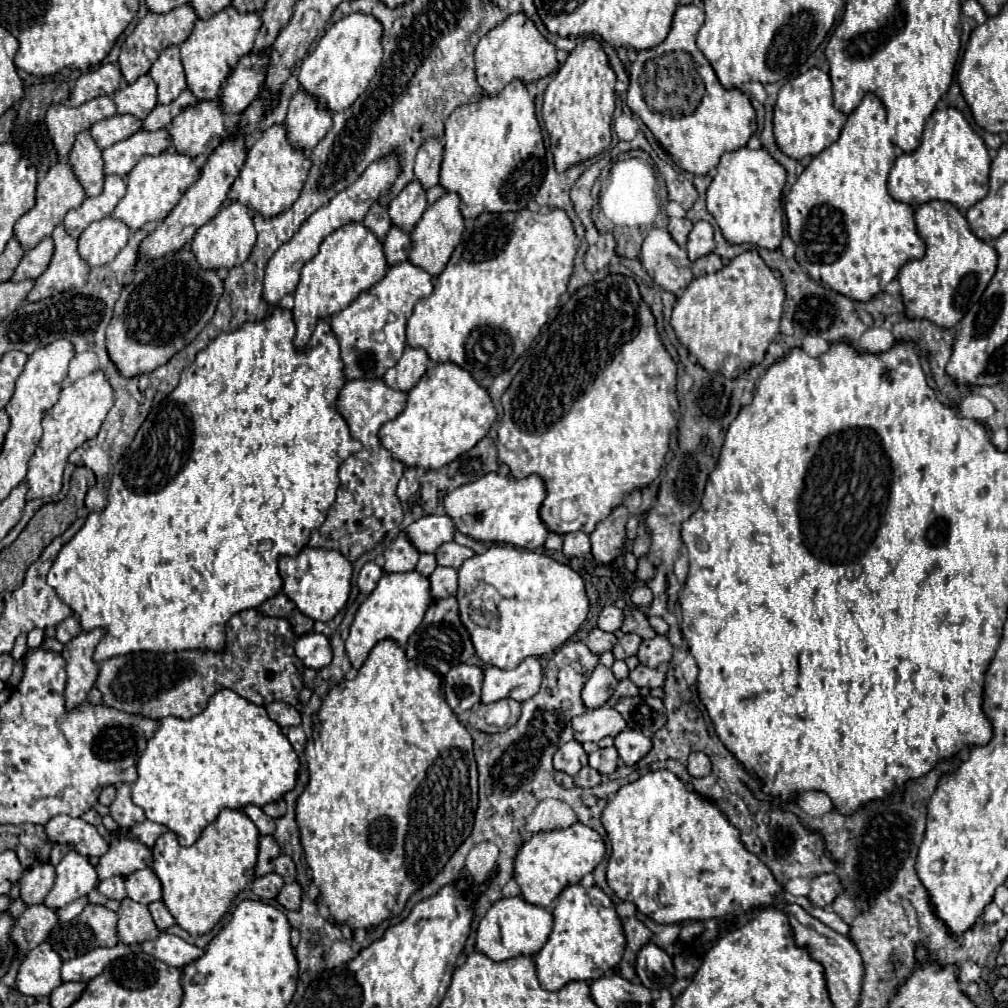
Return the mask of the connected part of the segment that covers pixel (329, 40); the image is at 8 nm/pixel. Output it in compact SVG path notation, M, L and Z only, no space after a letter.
M352 13L334 23L318 41L316 49L302 61L296 75L300 87L330 113L348 109L358 99L358 95L364 93L380 65L382 31L384 29L376 19L362 13Z

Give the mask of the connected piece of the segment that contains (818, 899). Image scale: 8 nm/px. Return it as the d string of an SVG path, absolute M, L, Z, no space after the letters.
M824 873L814 877L812 881L812 891L808 895L808 899L812 901L812 905L816 907L826 907L828 903L832 905L832 901L844 891L840 877L836 873Z

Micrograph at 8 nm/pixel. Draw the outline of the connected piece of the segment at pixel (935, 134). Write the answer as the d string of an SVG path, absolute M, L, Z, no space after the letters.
M956 107L936 109L924 127L922 143L912 153L902 153L888 177L888 191L896 201L922 205L932 199L950 201L960 211L972 207L988 193L990 155L984 139L970 127Z

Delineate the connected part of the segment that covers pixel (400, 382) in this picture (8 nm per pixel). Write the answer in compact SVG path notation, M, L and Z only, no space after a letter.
M406 345L404 355L400 357L400 361L386 371L384 381L392 389L410 391L418 383L418 379L424 375L428 361L430 359L428 359L428 353L424 349Z

